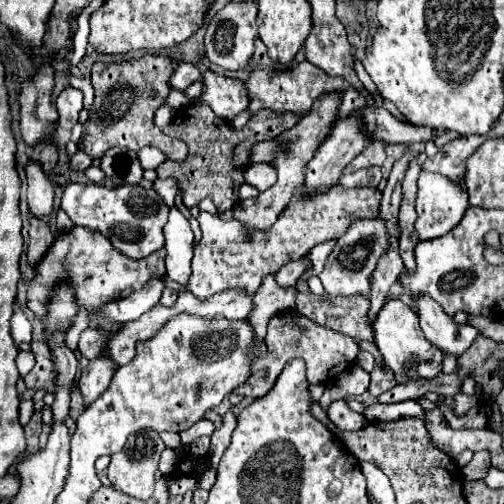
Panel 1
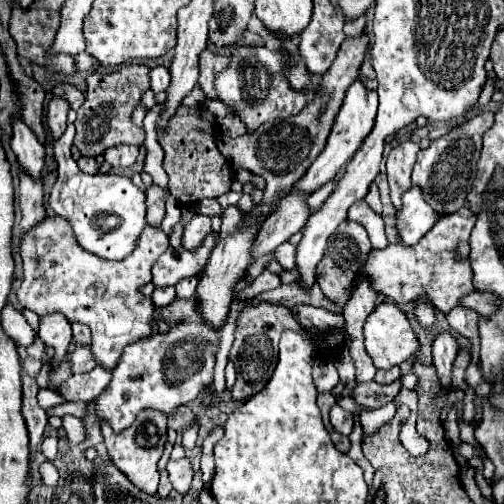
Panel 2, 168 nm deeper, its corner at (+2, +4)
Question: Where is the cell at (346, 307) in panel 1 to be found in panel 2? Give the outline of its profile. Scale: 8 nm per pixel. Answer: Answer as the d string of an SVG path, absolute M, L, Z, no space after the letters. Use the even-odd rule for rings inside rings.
M323 256L321 264L317 266L317 284L321 286L323 294L339 306L345 306L345 302L351 296L351 288L355 280L353 276L355 276L353 272L345 268L337 268L337 264L329 260L329 256Z

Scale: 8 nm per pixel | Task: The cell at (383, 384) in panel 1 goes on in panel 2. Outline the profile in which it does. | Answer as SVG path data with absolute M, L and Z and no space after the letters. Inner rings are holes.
M393 366L391 370L385 370L385 372L381 372L381 370L377 370L377 376L375 376L375 380L379 382L379 384L391 384L393 380L397 380L401 376L401 370L399 370L399 366Z

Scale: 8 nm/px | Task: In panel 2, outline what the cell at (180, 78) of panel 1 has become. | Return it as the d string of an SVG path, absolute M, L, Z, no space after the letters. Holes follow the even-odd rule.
M153 66L149 72L149 84L153 92L163 92L169 86L169 70L165 66Z

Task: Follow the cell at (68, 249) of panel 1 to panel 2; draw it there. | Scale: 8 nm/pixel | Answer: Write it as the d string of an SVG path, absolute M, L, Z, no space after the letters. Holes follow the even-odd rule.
M47 216L21 236L23 282L17 290L21 306L37 312L63 312L71 322L83 322L93 334L93 356L97 364L113 370L127 344L149 338L153 328L153 302L141 294L141 286L151 282L151 268L169 248L169 240L161 228L147 226L141 232L137 248L125 260L109 262L85 252L65 218Z

